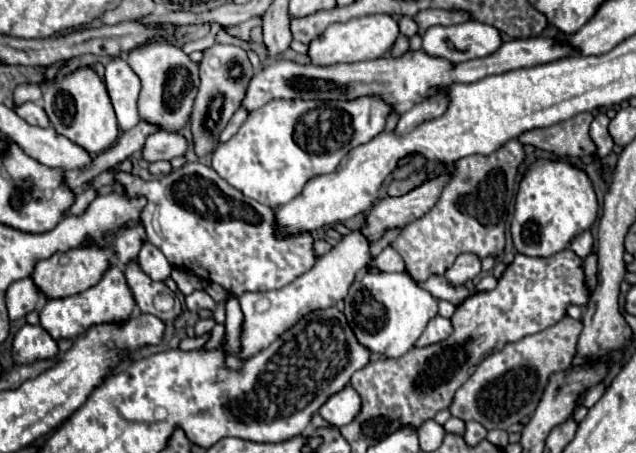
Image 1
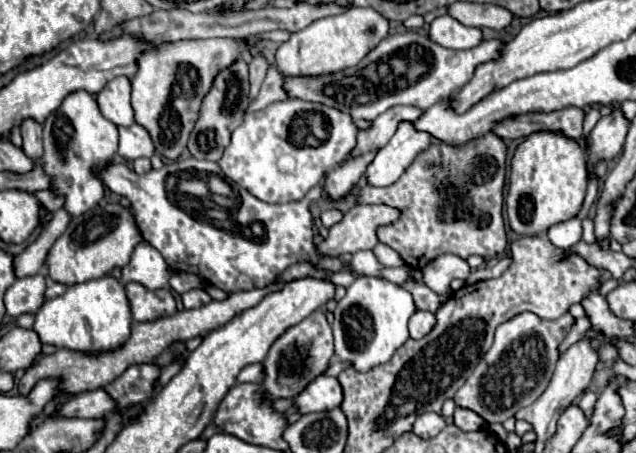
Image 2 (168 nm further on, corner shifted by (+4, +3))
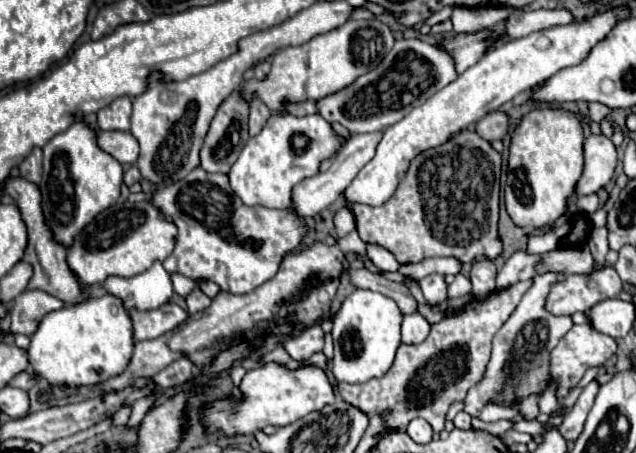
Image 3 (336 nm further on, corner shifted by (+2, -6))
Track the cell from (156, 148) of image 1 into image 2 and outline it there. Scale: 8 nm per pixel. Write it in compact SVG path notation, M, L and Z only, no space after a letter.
M131 124L131 126L119 126L119 156L125 160L135 158L151 158L155 154L155 148L151 146L151 136L143 126Z

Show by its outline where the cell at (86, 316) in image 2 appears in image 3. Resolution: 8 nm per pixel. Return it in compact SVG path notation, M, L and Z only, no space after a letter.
M105 293L103 297L89 297L75 305L65 305L59 311L47 313L37 331L31 335L27 353L35 375L45 379L51 387L93 387L95 383L125 371L133 353L133 325L121 299L115 295Z

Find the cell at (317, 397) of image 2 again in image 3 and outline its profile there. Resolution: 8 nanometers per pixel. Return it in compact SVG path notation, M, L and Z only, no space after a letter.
M267 363L261 369L247 371L239 389L247 397L245 401L225 399L225 401L217 401L205 407L203 413L205 413L207 431L223 431L227 435L231 433L251 435L253 431L263 429L267 425L285 427L305 417L311 411L321 411L321 407L335 403L335 395L333 395L333 387L329 379L323 373L307 375L307 367L297 369L297 371L287 371L277 363Z

